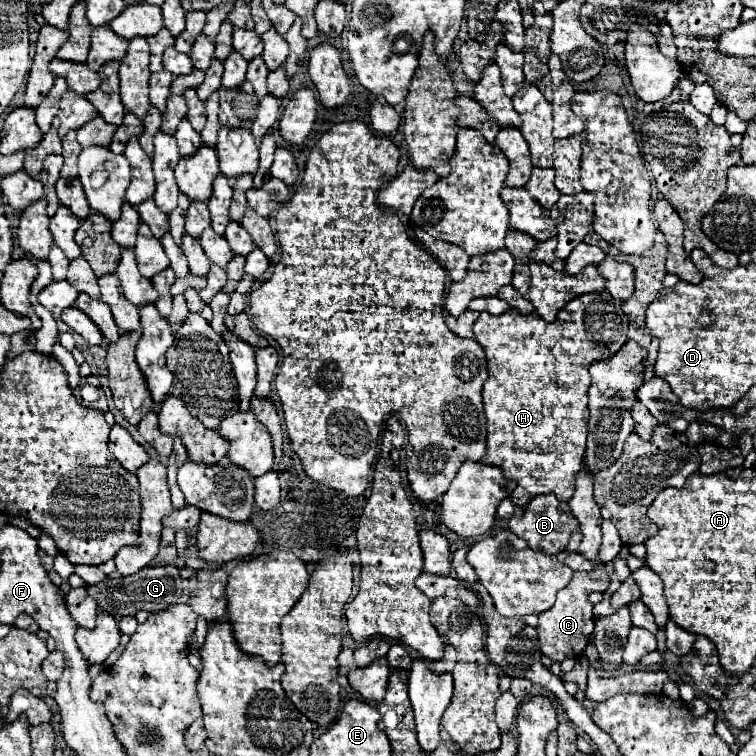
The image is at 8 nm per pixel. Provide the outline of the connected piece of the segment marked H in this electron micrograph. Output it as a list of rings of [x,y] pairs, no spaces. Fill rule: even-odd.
[[[608,291],[586,293],[572,299],[554,323],[546,323],[536,313],[522,315],[520,311],[506,311],[498,317],[480,313],[474,323],[474,337],[482,345],[488,359],[488,379],[482,389],[484,413],[488,423],[488,443],[484,465],[500,467],[506,479],[514,479],[518,485],[510,499],[514,505],[524,507],[532,497],[542,493],[554,493],[560,501],[568,501],[574,493],[576,473],[584,467],[586,449],[586,423],[588,423],[588,367],[594,361],[610,359],[628,341],[628,315],[622,311],[622,301],[614,299]]]

